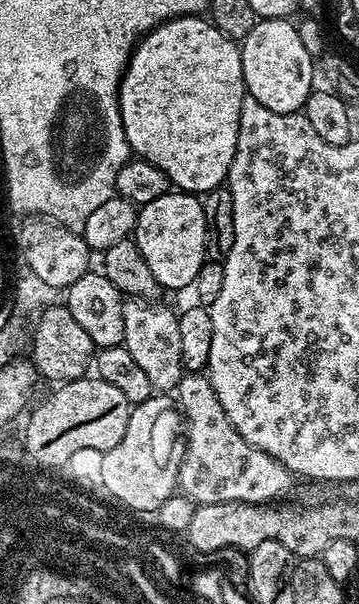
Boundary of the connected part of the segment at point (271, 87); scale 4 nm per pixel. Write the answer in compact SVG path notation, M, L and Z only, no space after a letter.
M258 19L240 46L247 96L272 113L301 112L315 86L316 59L304 49L297 26L287 19Z

